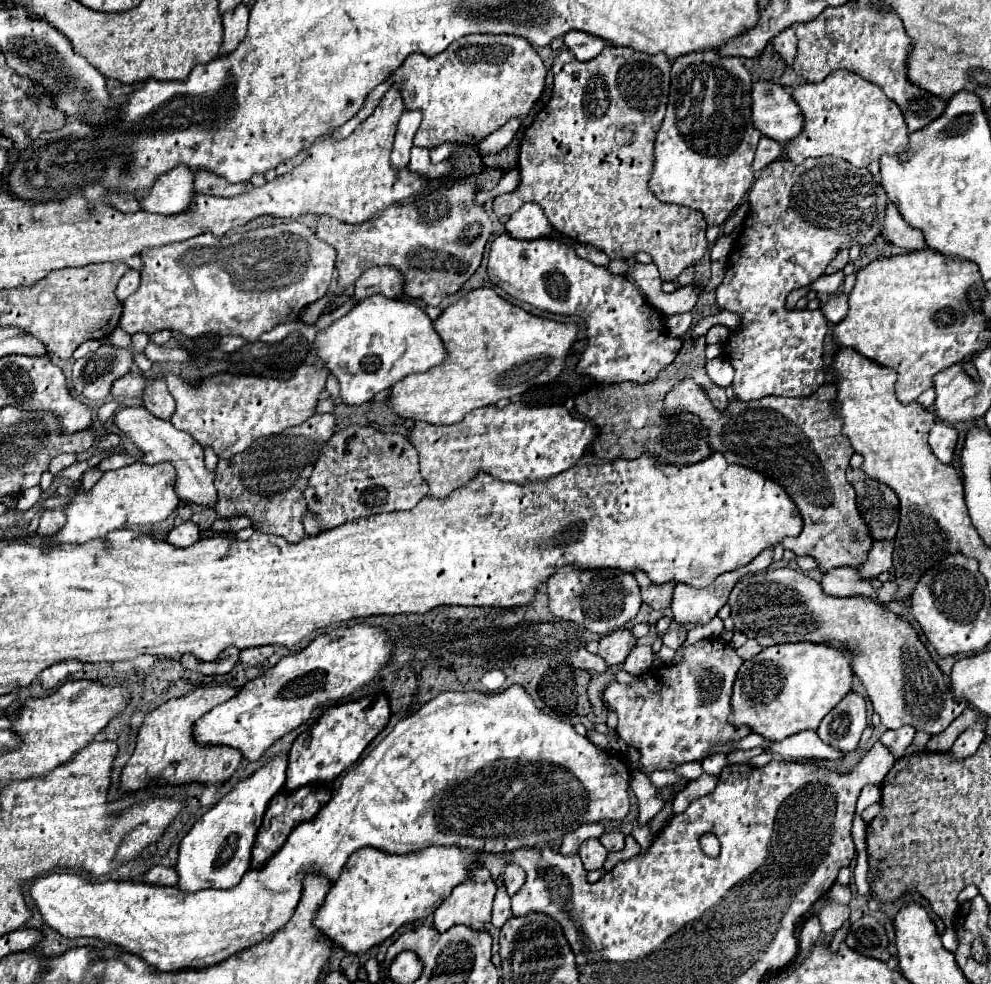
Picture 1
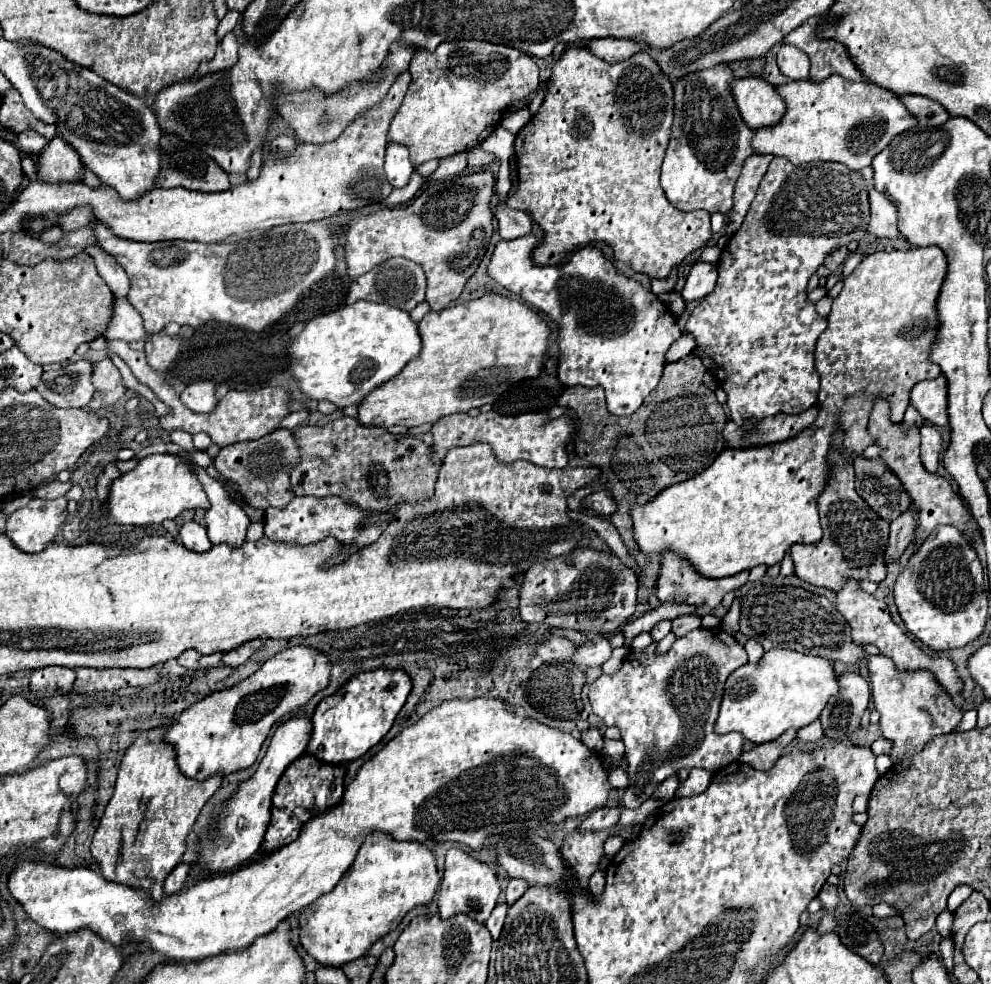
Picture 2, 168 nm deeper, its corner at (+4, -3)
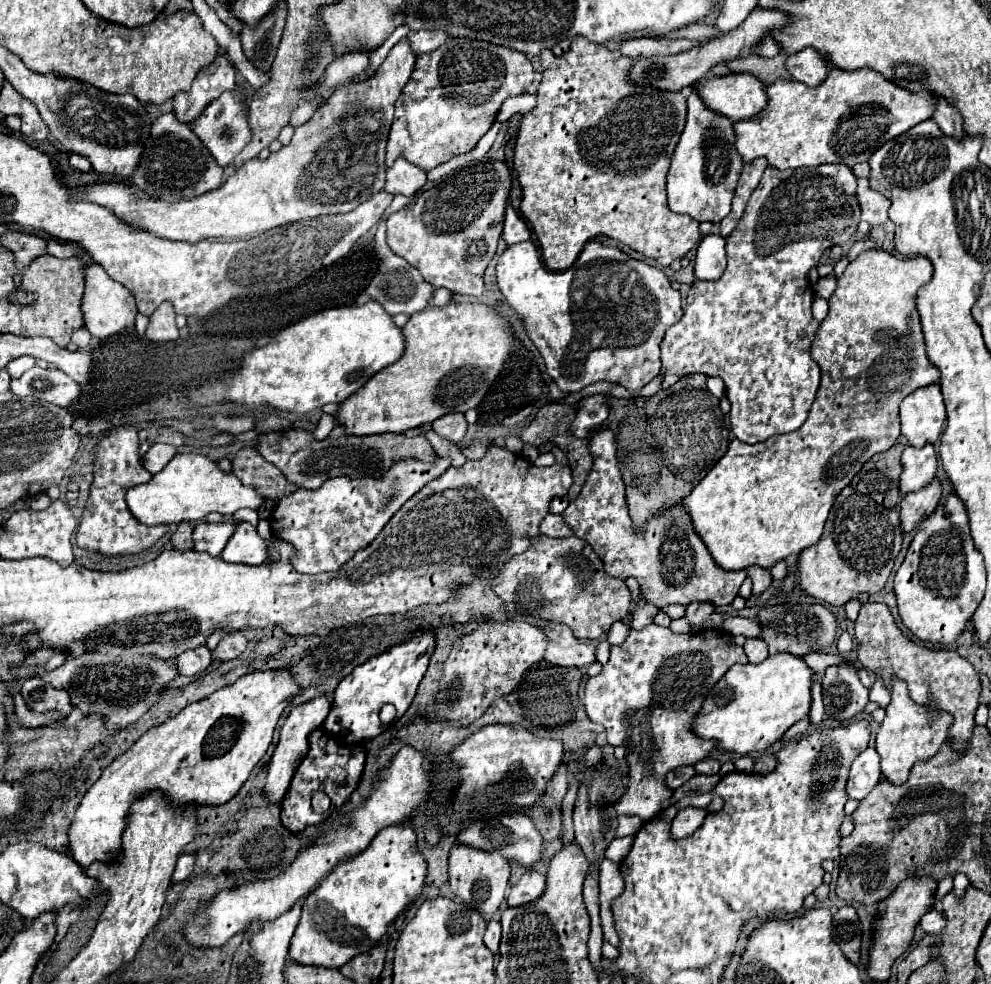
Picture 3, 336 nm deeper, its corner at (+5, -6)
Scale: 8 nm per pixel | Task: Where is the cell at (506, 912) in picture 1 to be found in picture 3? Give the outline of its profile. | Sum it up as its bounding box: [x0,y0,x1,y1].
[484,920,500,954]

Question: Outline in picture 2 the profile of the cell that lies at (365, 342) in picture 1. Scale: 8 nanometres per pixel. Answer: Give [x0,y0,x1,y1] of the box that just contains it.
[287,301,421,409]

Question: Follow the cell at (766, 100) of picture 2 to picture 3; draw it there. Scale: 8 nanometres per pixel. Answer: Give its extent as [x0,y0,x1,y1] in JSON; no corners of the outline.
[696,72,768,122]

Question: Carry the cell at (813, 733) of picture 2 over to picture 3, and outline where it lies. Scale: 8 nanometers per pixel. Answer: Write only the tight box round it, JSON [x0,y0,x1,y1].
[810,674,824,726]

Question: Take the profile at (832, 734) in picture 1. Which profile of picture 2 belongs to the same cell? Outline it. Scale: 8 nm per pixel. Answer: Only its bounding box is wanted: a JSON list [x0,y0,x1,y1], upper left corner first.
[821,671,871,741]

